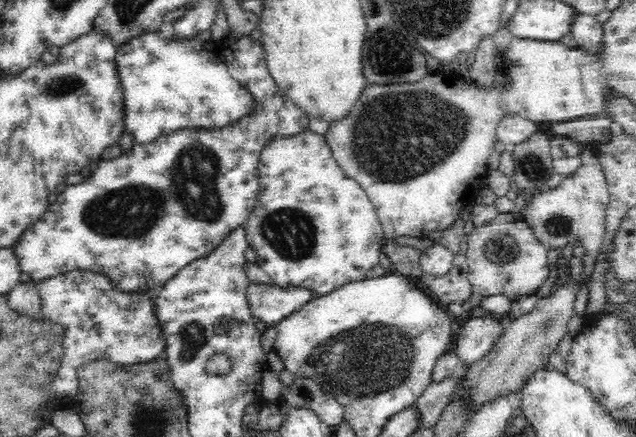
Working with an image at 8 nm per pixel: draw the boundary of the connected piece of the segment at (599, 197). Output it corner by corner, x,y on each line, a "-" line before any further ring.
586,145
582,153
582,164
560,185
547,192
533,192
531,205
524,208
520,217
525,217
525,223
533,229
535,239
548,250
564,247
567,243
581,241
585,255
582,257
583,273
591,277
593,267
601,253
601,245
605,237
605,215
609,206
610,193
608,183
599,163
596,146

